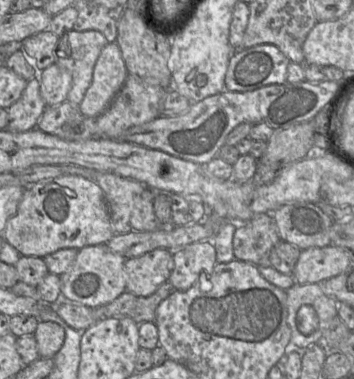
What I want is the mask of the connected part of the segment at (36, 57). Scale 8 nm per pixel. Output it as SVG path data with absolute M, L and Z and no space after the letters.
M45 30L22 41L22 50L38 71L55 63L55 52L59 37Z

